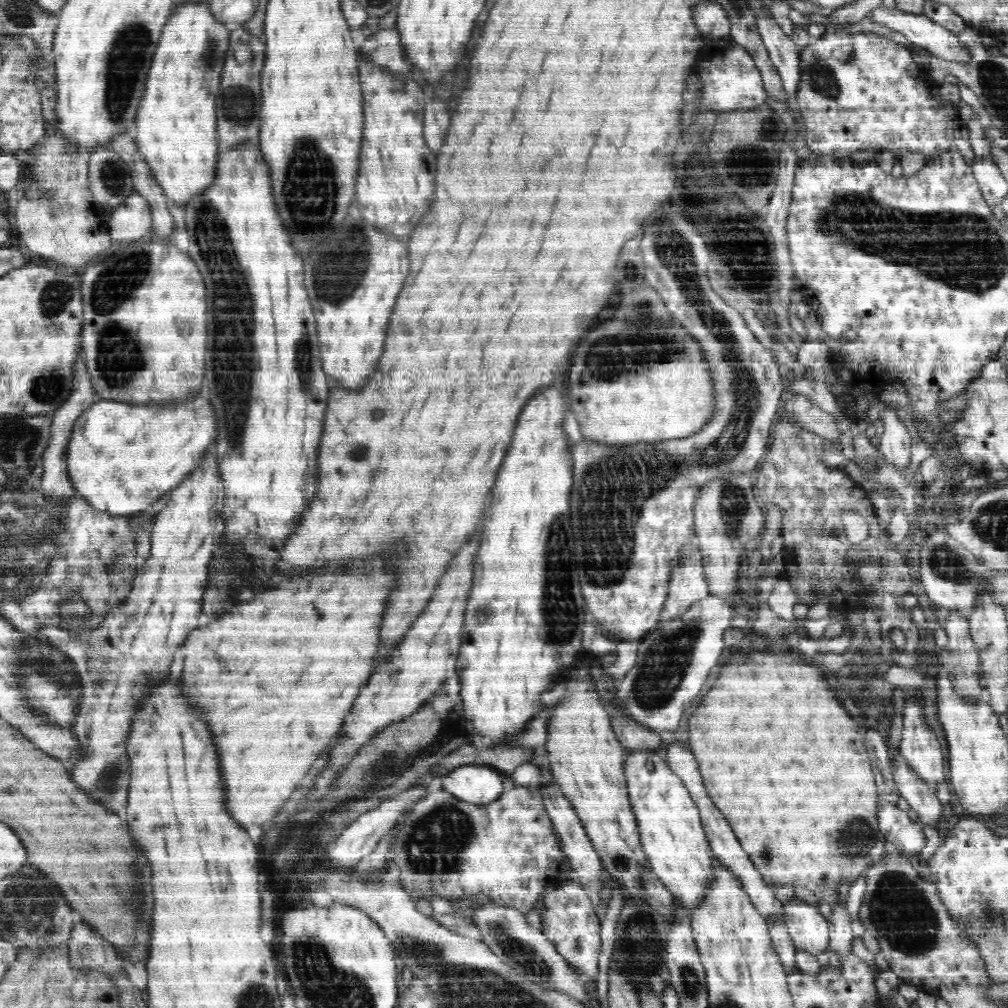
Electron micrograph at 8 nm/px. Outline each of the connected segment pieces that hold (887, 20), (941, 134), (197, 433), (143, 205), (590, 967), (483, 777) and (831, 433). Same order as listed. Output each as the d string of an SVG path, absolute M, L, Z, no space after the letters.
M882 6L874 9L867 17L882 28L900 32L913 48L920 46L932 55L949 61L969 59L968 45L957 37L957 33L946 30L927 16Z
M829 32L801 48L801 75L796 99L806 127L806 142L814 154L850 156L858 150L888 150L895 159L921 152L926 160L954 148L954 130L963 126L956 105L936 100L928 70L914 64L911 48L878 33Z
M198 394L194 399L183 400L173 406L128 406L122 402L100 400L88 408L76 422L67 444L66 466L70 482L77 494L100 512L109 515L134 516L150 510L160 496L170 493L186 476L198 468L198 462L206 454L206 448L214 447L218 437L215 412L206 396Z
M136 190L126 198L122 206L112 210L111 215L110 236L116 242L137 242L140 236L152 232L150 204Z
M565 881L554 884L543 896L540 919L544 936L557 948L573 968L581 973L582 980L596 982L598 978L598 956L600 956L601 922L595 912L595 898L582 884Z
M481 763L456 767L438 786L461 801L474 805L496 803L505 792L502 772Z
M792 394L791 397L789 412L798 427L810 430L814 435L822 436L834 444L842 444L838 426L832 415L804 395Z

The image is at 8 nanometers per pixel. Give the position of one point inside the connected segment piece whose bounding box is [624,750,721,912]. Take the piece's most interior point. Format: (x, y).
(671, 833)

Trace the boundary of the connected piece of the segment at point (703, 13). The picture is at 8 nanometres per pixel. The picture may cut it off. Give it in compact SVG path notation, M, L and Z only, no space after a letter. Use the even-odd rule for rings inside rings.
M715 2L698 3L693 8L693 20L696 21L698 32L704 36L708 36L711 42L722 40L722 36L729 35L731 26L728 15Z

